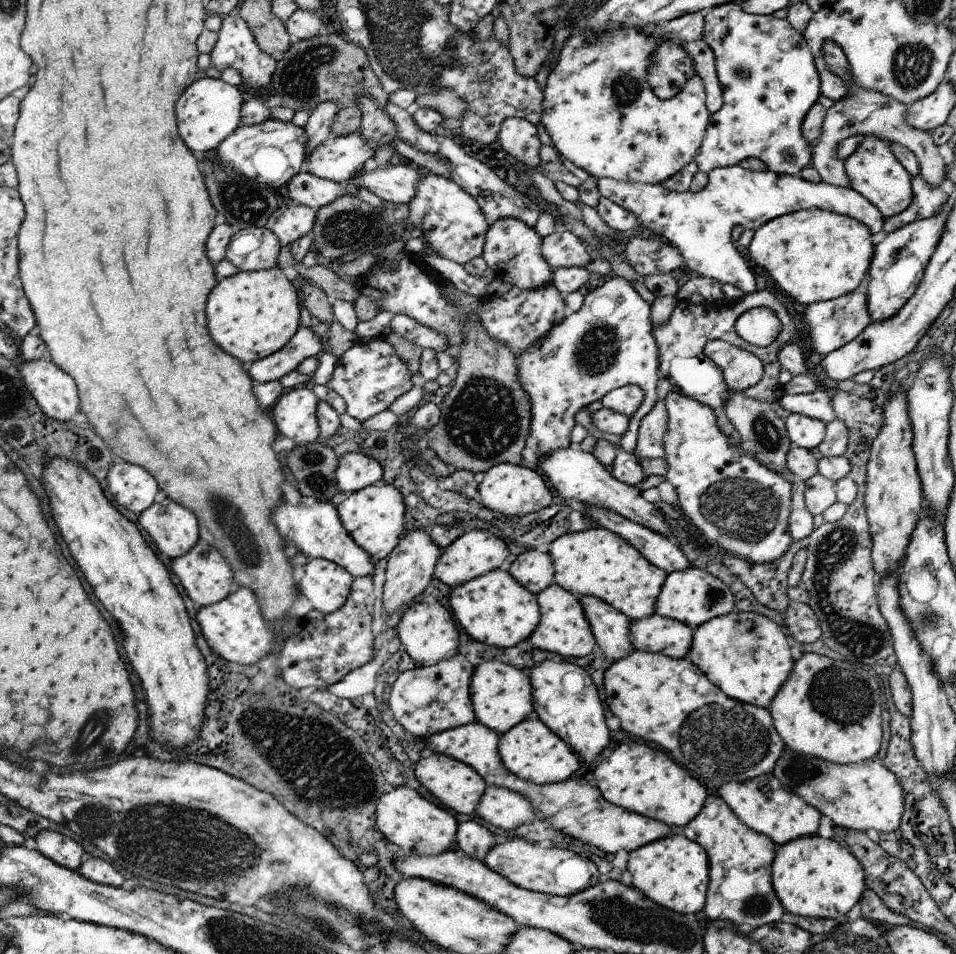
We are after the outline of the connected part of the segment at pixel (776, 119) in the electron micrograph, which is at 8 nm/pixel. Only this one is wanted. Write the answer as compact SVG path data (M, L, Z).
M733 1L705 13L703 40L714 52L723 106L710 116L706 138L693 159L698 162L698 171L708 174L716 168L739 165L742 160L755 157L766 165L769 172L796 175L810 183L821 182L820 175L811 166L813 145L802 136L802 122L822 94L814 56L803 34L797 32L787 19L746 14L742 12L740 3Z

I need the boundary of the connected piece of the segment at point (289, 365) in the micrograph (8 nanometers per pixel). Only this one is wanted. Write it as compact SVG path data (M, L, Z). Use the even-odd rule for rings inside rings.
M304 328L286 344L285 348L258 360L258 364L250 366L250 376L254 376L256 382L270 382L282 379L285 375L298 369L300 362L306 358L316 357L325 350L325 340L320 341L311 328Z

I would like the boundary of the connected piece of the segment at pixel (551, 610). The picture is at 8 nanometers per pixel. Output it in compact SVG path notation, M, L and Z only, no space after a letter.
M553 582L536 596L541 619L528 638L530 644L538 650L560 654L564 660L569 661L586 656L595 649L597 642L577 595Z

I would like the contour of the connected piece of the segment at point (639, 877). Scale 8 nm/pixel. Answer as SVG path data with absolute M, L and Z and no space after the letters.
M673 831L654 842L629 852L627 870L632 874L632 885L639 888L656 904L680 915L698 915L708 896L710 868L706 852L681 831Z

